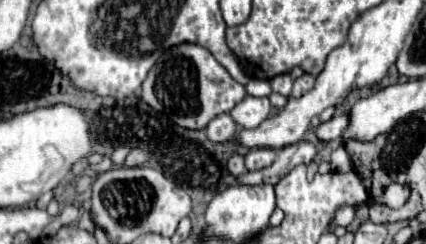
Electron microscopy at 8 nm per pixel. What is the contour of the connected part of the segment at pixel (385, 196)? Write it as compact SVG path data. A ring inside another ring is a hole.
M394 183L394 185L390 185L390 187L384 189L384 193L382 193L382 197L379 197L378 202L386 203L388 207L398 209L398 207L408 199L408 195L410 195L410 191L408 191L404 185Z

